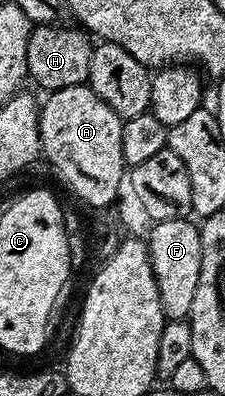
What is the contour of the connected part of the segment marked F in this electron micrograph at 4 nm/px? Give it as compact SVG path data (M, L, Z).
M190 219L161 220L150 225L151 236L146 237L147 253L151 255L153 274L157 282L157 290L161 298L163 314L167 320L187 320L191 314L193 297L197 295L197 282L201 278L201 238L200 229L191 225Z

